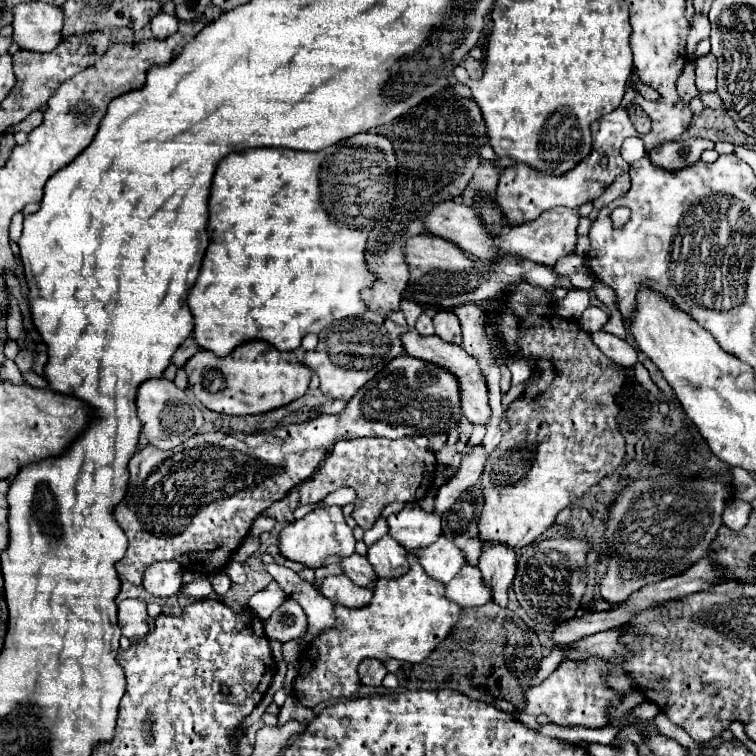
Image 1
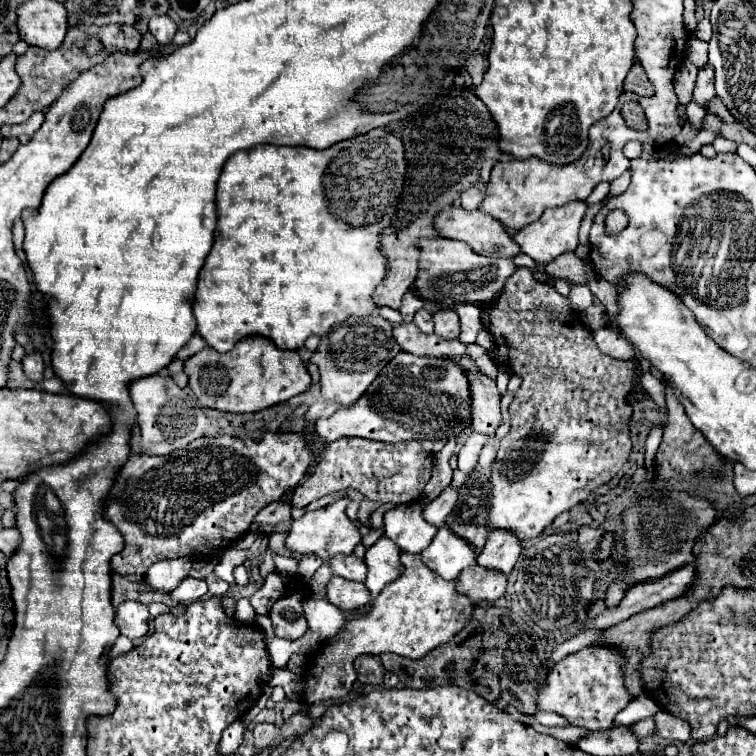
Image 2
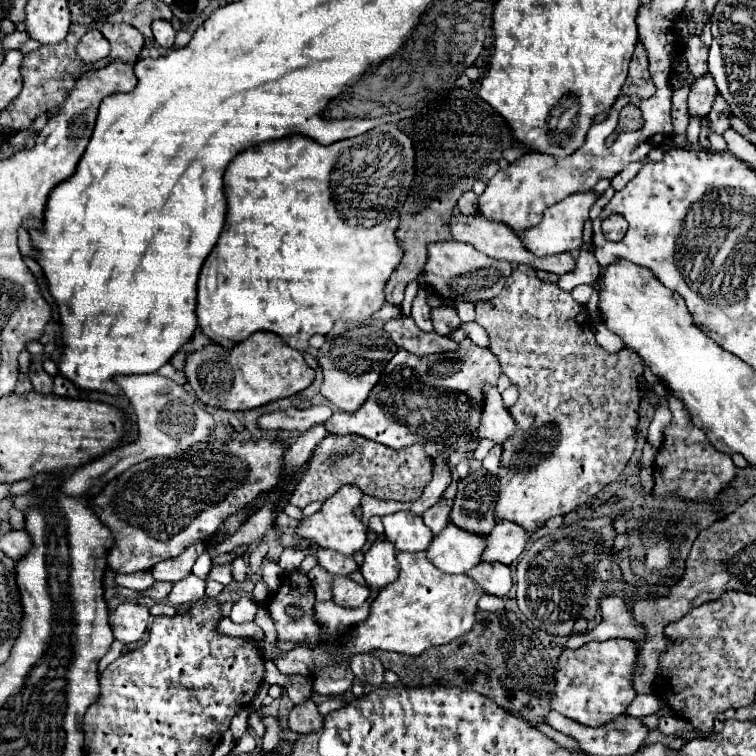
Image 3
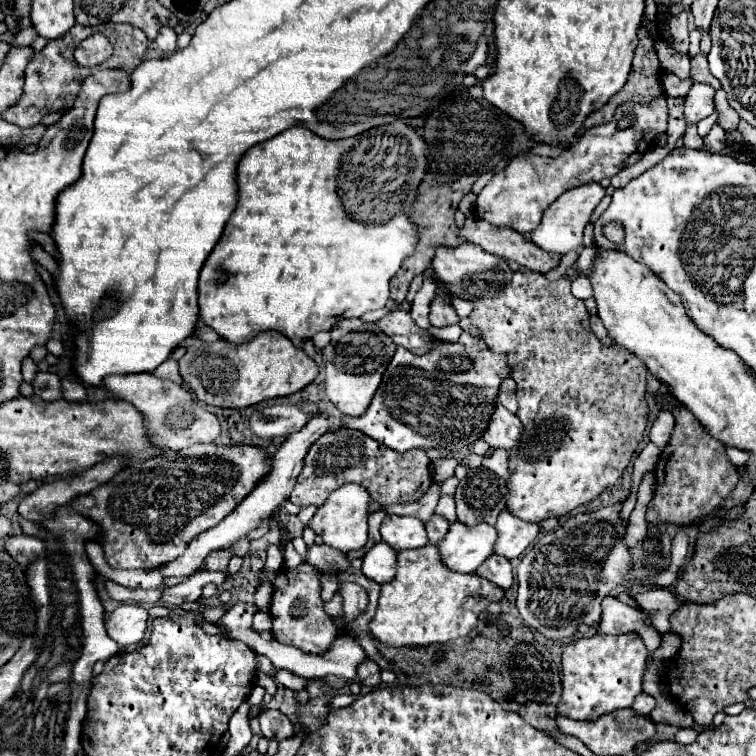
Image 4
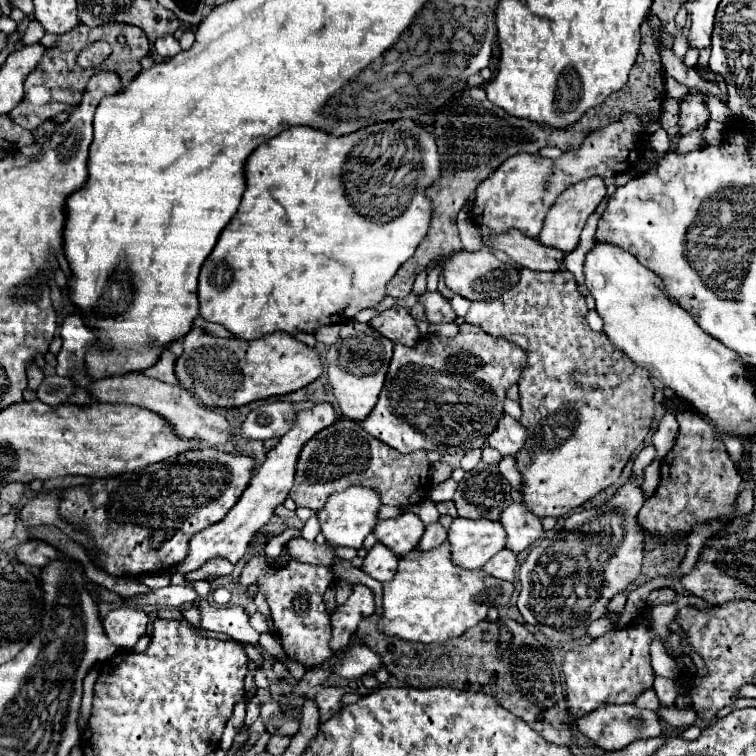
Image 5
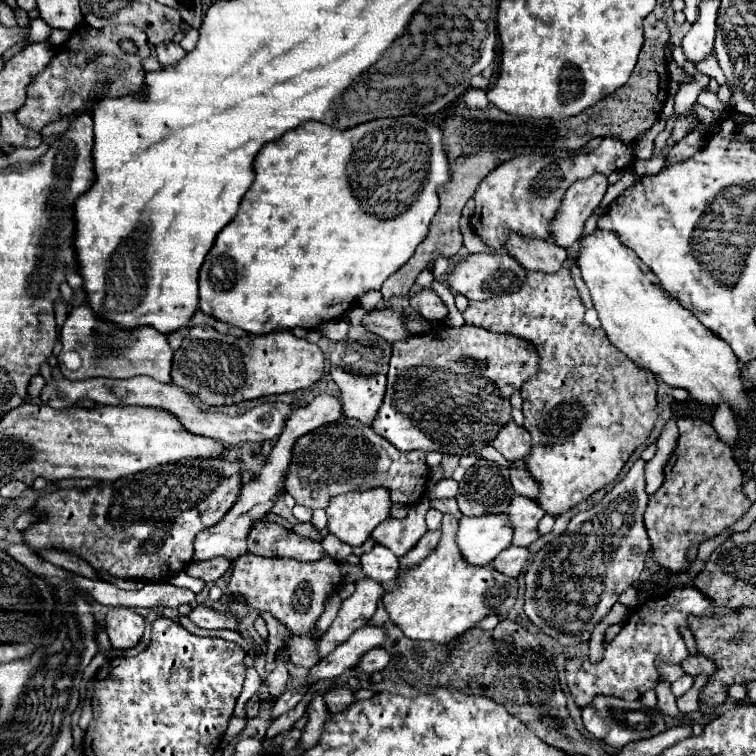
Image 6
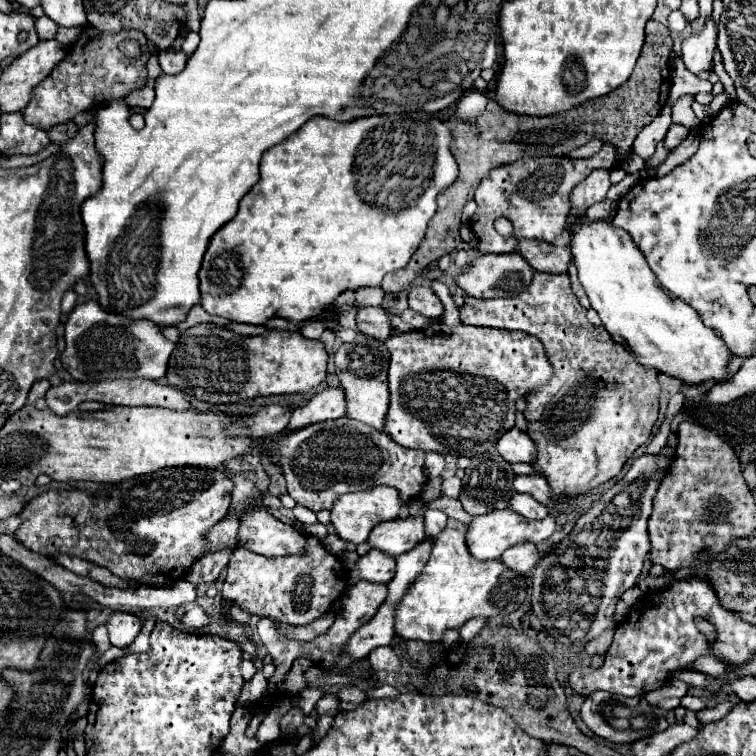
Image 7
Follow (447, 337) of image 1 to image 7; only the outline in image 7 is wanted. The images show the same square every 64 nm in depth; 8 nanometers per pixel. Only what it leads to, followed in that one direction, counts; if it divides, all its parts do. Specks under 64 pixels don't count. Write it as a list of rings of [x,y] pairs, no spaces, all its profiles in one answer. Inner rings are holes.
[[[410,288],[410,294],[408,294],[408,306],[416,312],[420,312],[422,316],[428,316],[428,318],[440,318],[444,308],[442,308],[442,302],[438,300],[438,296],[432,292],[432,288]]]

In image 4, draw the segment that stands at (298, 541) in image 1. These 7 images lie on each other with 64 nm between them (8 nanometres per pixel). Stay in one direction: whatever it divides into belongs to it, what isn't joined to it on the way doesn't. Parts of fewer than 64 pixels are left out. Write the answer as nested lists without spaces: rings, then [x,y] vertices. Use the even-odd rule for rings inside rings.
[[[344,484],[338,490],[334,490],[328,500],[316,510],[316,514],[310,520],[310,526],[316,534],[324,538],[324,544],[338,548],[342,552],[348,550],[360,550],[364,548],[368,540],[368,514],[370,514],[370,502],[372,498],[360,484]]]

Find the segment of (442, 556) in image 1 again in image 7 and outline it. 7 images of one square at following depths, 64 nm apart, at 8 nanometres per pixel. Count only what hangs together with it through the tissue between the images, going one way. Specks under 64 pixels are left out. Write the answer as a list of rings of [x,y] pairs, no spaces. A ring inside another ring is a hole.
[[[510,508],[504,510],[496,510],[496,512],[488,512],[484,516],[476,516],[470,524],[468,524],[468,548],[470,552],[478,558],[478,560],[492,560],[492,558],[500,558],[508,548],[512,548],[514,544],[522,544],[522,542],[544,542],[546,538],[552,536],[552,532],[556,529],[556,520],[553,516],[546,516],[542,520],[524,520],[522,516],[516,516],[516,512],[512,512]]]

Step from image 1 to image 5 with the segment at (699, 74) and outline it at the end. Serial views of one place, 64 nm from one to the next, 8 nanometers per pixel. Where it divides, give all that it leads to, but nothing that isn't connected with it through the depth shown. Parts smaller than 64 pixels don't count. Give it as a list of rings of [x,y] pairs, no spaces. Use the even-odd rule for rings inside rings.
[[[692,90],[692,96],[682,102],[680,106],[680,120],[678,120],[678,136],[684,136],[692,130],[696,130],[700,124],[706,124],[710,120],[710,112],[704,106],[706,94]]]

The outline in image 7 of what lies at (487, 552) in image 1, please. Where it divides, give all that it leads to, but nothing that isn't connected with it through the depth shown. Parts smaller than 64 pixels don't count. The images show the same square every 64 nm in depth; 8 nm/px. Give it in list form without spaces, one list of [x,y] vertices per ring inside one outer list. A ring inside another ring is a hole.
[[[514,494],[510,504],[512,504],[514,512],[518,512],[520,516],[524,516],[528,520],[548,516],[548,508],[544,504],[540,504],[538,500],[532,500],[532,496],[528,496],[528,494]]]

